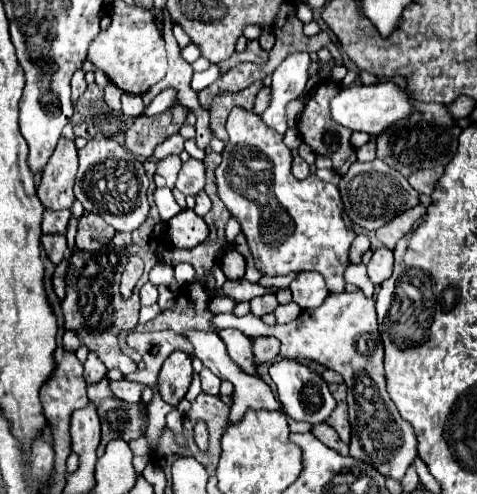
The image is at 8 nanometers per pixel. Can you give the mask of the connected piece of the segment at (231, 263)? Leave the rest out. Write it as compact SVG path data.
M225 250L221 256L221 268L227 278L237 280L245 274L245 258L237 250Z

